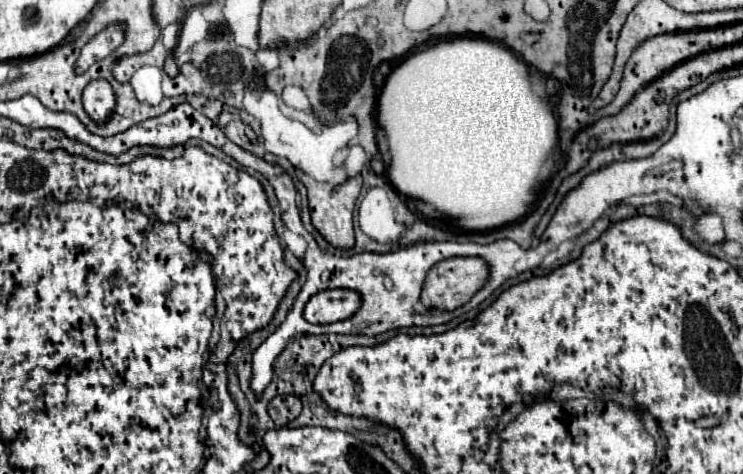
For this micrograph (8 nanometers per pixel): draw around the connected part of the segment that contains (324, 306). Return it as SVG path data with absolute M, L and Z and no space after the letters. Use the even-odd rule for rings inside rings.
M322 290L308 300L304 318L310 324L332 324L350 318L358 306L360 296L354 290Z

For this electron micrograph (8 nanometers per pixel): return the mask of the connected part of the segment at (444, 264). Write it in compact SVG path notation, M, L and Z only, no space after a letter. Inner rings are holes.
M446 258L432 266L432 270L426 276L420 302L426 308L436 310L456 310L458 306L466 304L484 284L488 278L488 266L480 258Z

